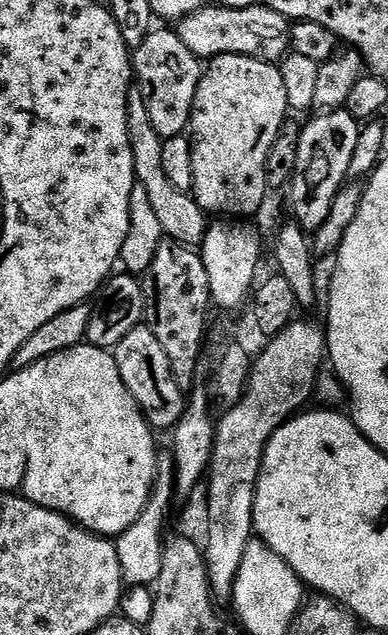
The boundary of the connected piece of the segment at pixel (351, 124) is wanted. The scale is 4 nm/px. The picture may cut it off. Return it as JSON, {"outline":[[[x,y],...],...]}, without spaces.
{"outline":[[[327,110],[316,120],[302,125],[299,133],[299,145],[297,146],[297,170],[295,177],[291,179],[289,193],[291,192],[290,214],[304,232],[314,234],[322,226],[329,216],[330,207],[333,206],[334,198],[349,180],[349,162],[353,162],[353,150],[357,150],[357,138],[359,137],[360,121],[355,120],[346,110]]]}

